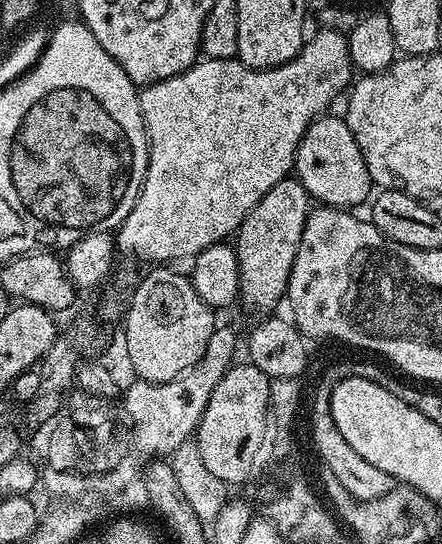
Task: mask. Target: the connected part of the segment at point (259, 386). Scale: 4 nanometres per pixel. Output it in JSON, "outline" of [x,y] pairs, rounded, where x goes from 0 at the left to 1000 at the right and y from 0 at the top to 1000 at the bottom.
{"outline":[[[527,669],[493,699],[484,721],[475,721],[475,735],[455,761],[446,779],[439,811],[455,833],[466,864],[516,897],[559,888],[572,877],[570,862],[581,862],[584,844],[602,811],[602,772],[606,744],[615,741],[611,728],[611,699],[581,673],[568,669]]]}

